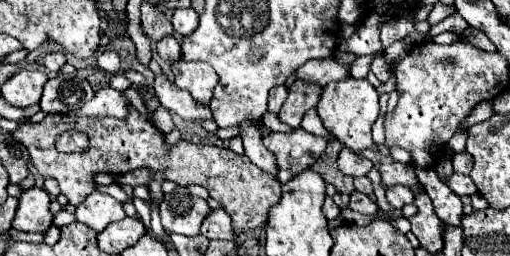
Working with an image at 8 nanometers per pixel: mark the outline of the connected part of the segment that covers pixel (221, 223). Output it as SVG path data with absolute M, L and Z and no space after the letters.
M212 210L202 224L202 234L208 240L236 240L238 236L232 230L232 220L224 210Z

